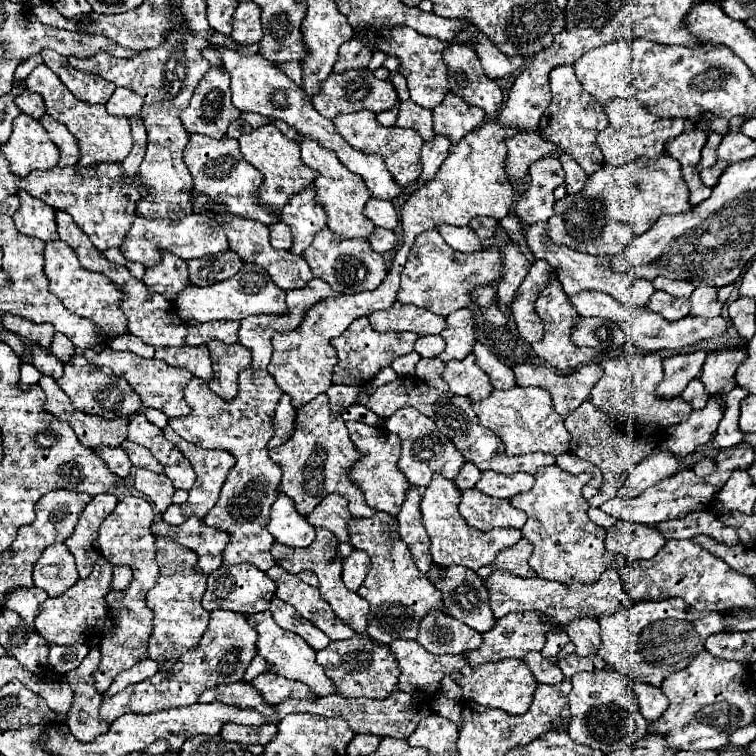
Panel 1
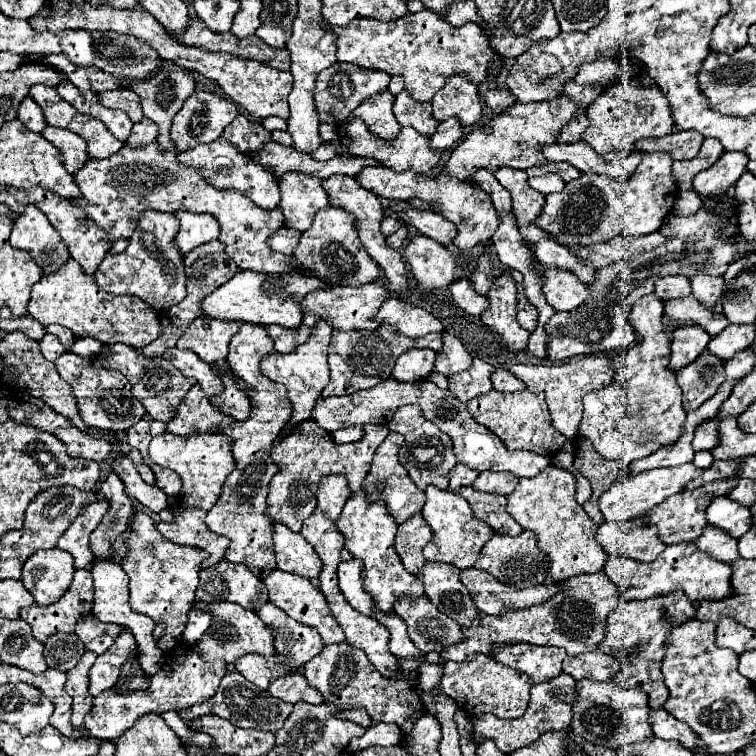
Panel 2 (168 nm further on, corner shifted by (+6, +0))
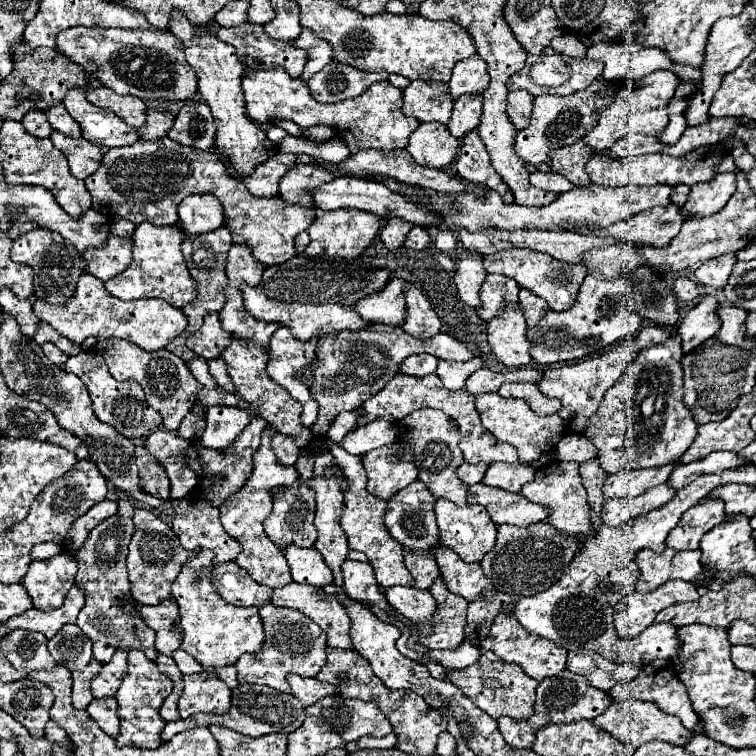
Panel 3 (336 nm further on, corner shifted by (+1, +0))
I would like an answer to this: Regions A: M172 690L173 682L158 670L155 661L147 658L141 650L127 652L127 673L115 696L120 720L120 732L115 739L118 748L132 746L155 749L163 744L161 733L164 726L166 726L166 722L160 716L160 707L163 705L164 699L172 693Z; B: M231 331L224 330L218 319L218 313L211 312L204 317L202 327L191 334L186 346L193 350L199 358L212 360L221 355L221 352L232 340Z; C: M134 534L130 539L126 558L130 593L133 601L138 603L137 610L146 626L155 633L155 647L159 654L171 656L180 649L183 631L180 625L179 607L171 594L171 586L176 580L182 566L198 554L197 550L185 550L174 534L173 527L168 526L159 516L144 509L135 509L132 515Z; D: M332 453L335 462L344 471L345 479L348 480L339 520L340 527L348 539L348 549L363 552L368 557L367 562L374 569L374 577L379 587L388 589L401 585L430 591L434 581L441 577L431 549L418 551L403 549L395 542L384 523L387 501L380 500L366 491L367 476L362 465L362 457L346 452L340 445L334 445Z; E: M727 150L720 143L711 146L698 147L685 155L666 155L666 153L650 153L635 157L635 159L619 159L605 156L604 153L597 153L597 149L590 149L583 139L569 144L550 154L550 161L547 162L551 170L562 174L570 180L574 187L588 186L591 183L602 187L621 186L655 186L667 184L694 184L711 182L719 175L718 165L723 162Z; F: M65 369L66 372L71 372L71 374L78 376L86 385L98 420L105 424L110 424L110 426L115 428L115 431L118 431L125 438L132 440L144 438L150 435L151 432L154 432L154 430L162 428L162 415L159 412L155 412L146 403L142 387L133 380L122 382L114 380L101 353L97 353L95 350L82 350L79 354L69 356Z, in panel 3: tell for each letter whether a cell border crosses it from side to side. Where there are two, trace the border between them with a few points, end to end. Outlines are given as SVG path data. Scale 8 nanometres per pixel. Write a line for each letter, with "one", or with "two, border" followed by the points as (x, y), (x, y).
A: one
B: one
C: two, border (171, 597), (167, 597), (154, 605), (138, 604)
D: two, border (404, 549), (403, 562), (413, 579), (412, 585)
E: two, border (597, 154), (584, 166), (591, 182)
F: one

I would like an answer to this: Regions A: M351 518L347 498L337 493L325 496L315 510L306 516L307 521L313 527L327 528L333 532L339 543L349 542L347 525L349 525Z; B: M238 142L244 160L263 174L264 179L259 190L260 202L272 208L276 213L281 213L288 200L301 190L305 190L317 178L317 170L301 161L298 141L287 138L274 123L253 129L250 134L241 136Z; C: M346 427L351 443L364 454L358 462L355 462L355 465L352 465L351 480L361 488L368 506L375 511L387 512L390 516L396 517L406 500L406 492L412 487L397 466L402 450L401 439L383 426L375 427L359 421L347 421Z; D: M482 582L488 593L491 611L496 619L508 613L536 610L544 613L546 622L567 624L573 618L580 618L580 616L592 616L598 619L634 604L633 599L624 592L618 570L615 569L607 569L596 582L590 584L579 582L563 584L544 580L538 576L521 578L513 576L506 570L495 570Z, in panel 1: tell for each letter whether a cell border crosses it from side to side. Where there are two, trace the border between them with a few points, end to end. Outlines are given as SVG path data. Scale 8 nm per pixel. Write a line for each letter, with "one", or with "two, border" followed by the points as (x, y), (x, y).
A: one
B: one
C: one
D: one

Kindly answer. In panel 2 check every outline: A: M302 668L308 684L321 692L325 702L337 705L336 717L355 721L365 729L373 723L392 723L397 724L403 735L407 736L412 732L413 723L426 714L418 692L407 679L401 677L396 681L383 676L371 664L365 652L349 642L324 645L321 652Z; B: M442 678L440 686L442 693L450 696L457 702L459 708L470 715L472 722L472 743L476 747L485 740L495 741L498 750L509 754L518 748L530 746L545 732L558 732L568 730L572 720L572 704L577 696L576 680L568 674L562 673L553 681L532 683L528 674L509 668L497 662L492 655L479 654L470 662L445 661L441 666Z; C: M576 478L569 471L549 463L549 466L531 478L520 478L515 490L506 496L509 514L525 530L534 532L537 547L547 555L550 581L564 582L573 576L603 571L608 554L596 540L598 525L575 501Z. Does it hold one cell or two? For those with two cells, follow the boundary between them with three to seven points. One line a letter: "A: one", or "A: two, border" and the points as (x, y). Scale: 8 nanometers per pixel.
A: two, border (338, 709), (362, 706), (374, 722)
B: two, border (532, 683), (527, 707), (518, 717), (503, 718), (490, 712), (471, 716)
C: one

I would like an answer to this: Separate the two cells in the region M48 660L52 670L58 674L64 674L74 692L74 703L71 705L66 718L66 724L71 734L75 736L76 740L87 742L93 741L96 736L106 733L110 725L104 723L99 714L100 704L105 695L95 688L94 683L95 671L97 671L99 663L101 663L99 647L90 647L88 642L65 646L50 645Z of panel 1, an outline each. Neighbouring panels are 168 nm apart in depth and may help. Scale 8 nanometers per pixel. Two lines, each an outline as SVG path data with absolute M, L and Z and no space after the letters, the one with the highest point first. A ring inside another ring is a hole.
M88 642L65 646L50 645L48 655L50 667L58 674L68 674L78 668L89 651L90 643Z
M90 647L89 654L81 661L78 668L64 674L74 692L74 703L67 713L66 724L75 736L82 742L93 741L96 736L106 733L110 725L100 719L100 704L104 694L95 688L94 675L101 663L99 647Z

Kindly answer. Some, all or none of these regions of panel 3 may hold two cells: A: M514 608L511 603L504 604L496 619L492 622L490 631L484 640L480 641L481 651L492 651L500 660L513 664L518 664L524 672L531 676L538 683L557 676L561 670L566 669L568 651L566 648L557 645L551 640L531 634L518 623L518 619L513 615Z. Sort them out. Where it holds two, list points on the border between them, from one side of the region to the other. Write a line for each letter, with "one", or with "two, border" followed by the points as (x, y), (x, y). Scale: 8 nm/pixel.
A: one

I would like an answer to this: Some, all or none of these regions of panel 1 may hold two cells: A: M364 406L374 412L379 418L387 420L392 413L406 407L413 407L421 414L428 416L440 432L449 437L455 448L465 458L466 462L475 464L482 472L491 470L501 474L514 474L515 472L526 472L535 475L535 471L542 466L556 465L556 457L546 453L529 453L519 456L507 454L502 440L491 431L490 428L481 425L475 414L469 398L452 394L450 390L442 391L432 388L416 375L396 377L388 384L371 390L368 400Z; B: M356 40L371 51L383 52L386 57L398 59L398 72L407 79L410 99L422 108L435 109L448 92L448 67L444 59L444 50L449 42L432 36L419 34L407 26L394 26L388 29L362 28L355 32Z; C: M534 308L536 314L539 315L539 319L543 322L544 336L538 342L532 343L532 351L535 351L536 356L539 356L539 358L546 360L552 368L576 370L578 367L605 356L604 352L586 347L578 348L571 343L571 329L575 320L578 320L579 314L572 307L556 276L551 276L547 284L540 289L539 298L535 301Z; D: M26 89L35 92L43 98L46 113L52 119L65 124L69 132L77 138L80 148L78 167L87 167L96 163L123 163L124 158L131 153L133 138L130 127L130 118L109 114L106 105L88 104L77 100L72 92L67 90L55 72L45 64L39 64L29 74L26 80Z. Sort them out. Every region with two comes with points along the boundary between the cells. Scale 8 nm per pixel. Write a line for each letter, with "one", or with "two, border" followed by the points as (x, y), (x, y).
A: one
B: one
C: one
D: one

